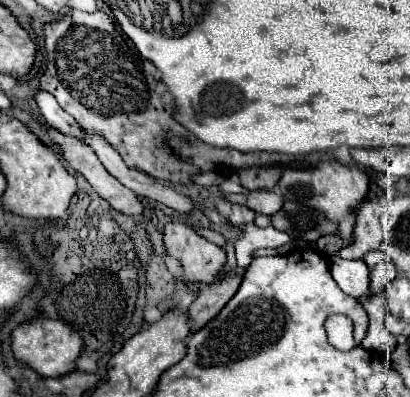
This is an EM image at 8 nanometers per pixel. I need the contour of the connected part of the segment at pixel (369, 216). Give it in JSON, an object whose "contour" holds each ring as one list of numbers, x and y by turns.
{"contour":[[379,199,373,201,365,201,359,209,357,215,357,223,355,223,355,243,349,247,343,247,339,251,339,257,343,259,363,259,363,255,367,251,373,251,381,245,383,239,383,229,379,223,383,211,383,203]]}

